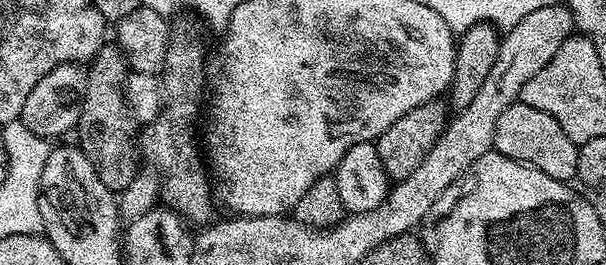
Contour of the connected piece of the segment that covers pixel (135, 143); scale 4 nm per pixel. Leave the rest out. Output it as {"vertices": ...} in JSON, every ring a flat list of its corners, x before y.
{"vertices":[[103,43,86,68,86,89,76,129,77,147,92,162,100,182,120,194,140,170,140,128,126,101,128,63,117,43]]}

